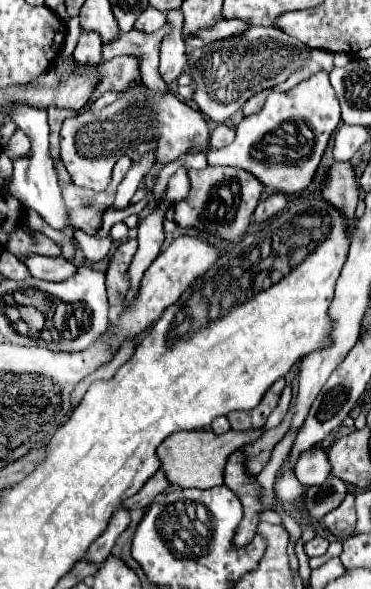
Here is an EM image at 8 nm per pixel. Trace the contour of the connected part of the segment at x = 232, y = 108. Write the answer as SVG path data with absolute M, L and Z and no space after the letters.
M250 25L236 37L212 41L188 55L186 71L190 71L192 77L194 101L206 117L216 123L226 123L252 95L272 89L300 71L310 53L310 47L298 45L298 39L284 35L276 27Z

